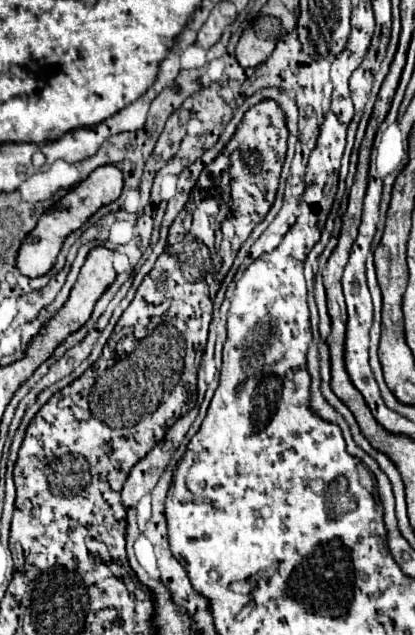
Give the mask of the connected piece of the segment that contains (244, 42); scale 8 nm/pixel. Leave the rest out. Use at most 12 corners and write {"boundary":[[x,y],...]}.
{"boundary":[[246,28],[236,44],[236,60],[256,68],[274,50],[274,38],[258,38]]}

